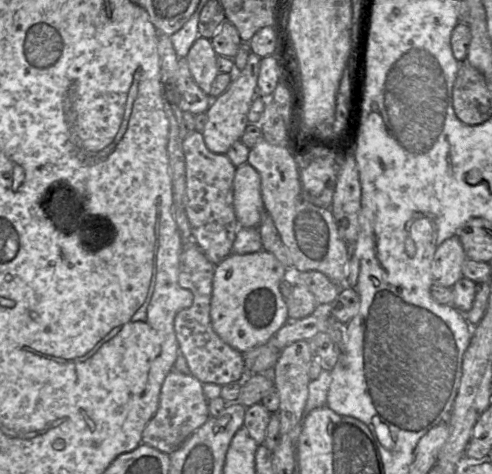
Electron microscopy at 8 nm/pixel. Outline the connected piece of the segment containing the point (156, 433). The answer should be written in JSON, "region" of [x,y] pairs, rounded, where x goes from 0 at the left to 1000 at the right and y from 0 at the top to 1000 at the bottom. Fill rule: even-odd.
{"region":[[[350,778],[329,810],[321,865],[291,907],[289,935],[348,960],[415,897],[423,882],[427,873],[413,808],[388,789],[370,789]]]}

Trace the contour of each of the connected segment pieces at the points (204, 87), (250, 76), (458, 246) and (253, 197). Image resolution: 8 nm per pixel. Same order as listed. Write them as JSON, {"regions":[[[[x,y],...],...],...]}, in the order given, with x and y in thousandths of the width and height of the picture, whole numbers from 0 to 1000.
{"regions":[[[[402,76],[376,120],[396,175],[421,200],[427,198],[431,175],[445,156],[441,118],[429,84]]],[[[508,110],[498,143],[488,152],[478,152],[461,190],[445,205],[431,209],[419,234],[423,249],[411,281],[417,306],[429,321],[459,325],[465,312],[488,295],[504,266],[504,236],[524,200],[522,175],[530,124],[518,112]]],[[[927,496],[898,511],[876,557],[880,599],[919,608],[941,584],[939,559],[947,546],[939,515]]],[[[502,342],[480,354],[474,380],[474,435],[486,477],[522,481],[537,430],[526,365]]]]}

